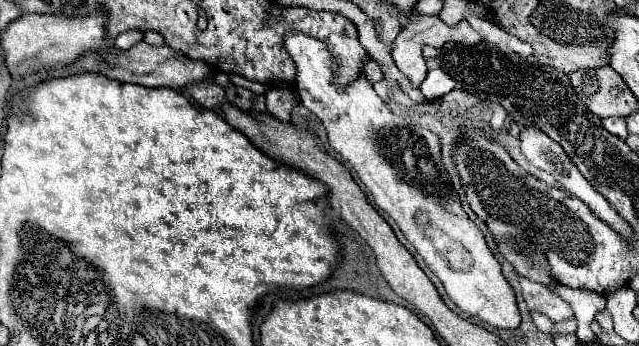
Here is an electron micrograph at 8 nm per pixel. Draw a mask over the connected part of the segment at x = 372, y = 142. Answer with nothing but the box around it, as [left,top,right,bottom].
[283,30,521,326]

